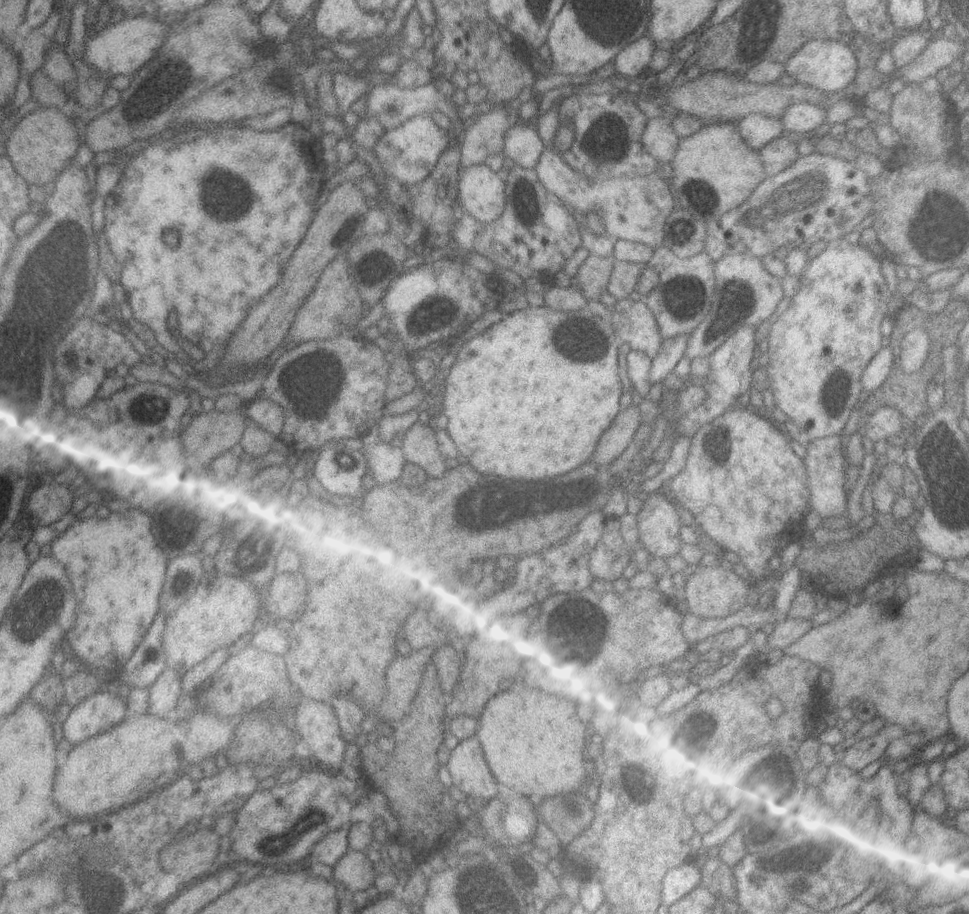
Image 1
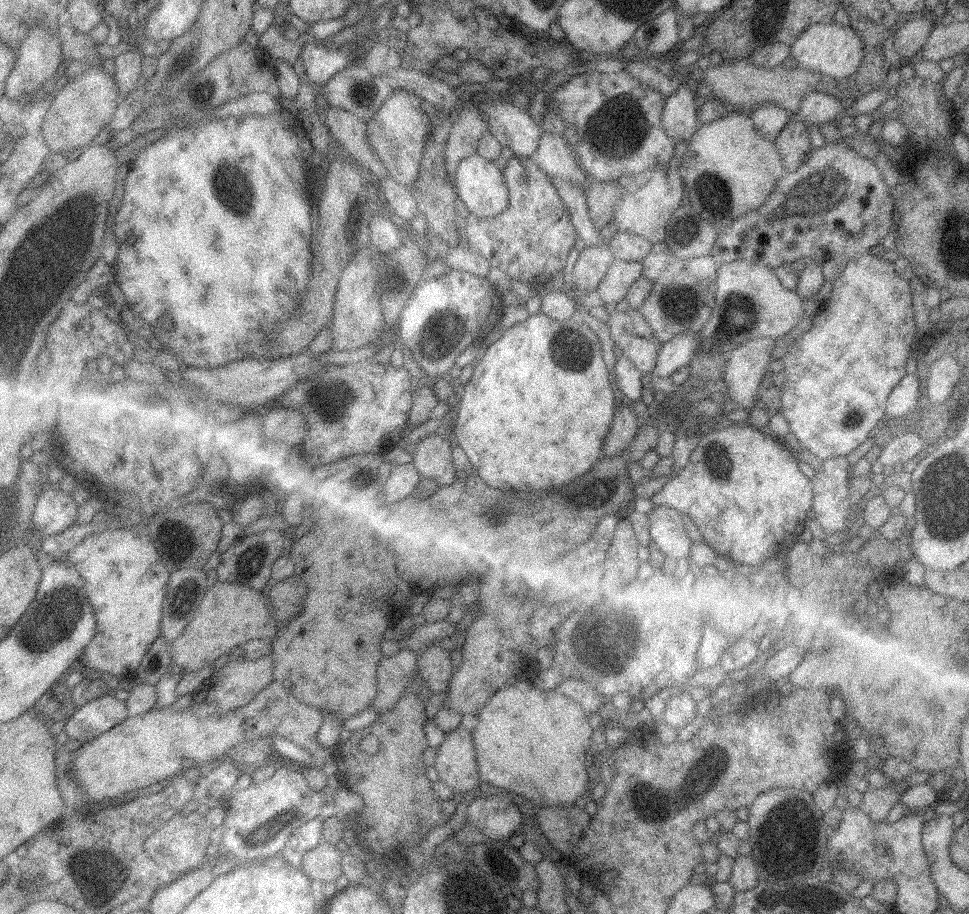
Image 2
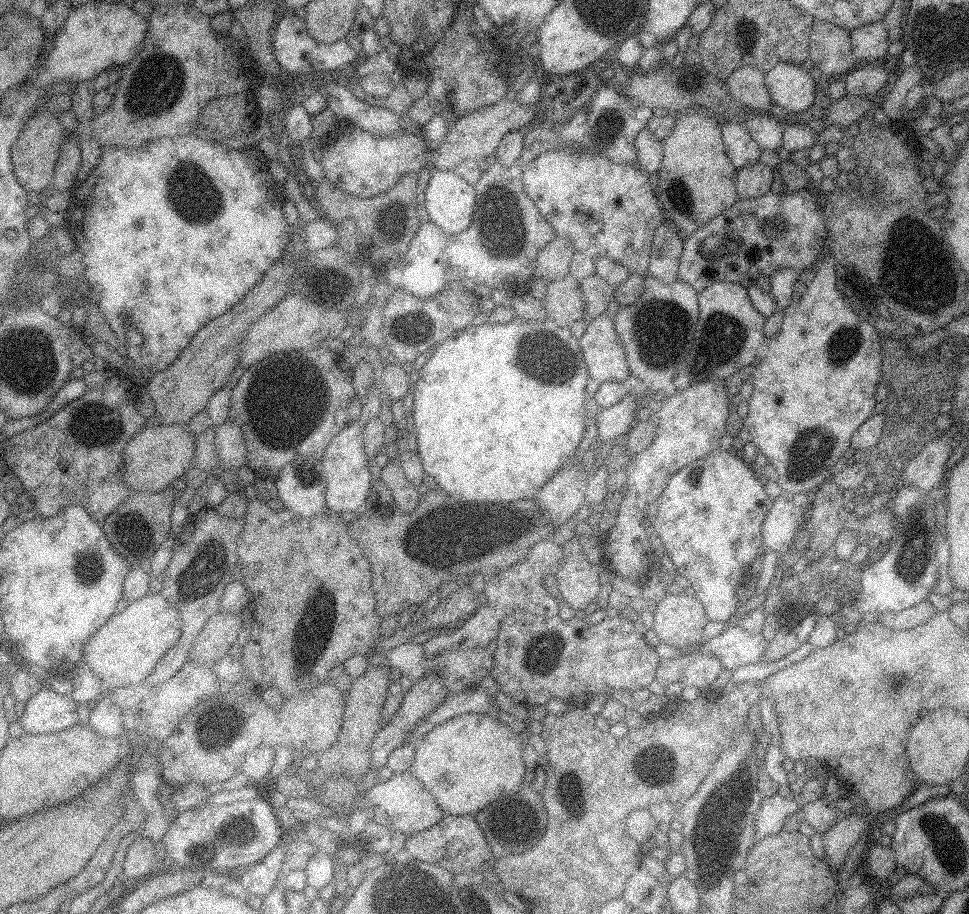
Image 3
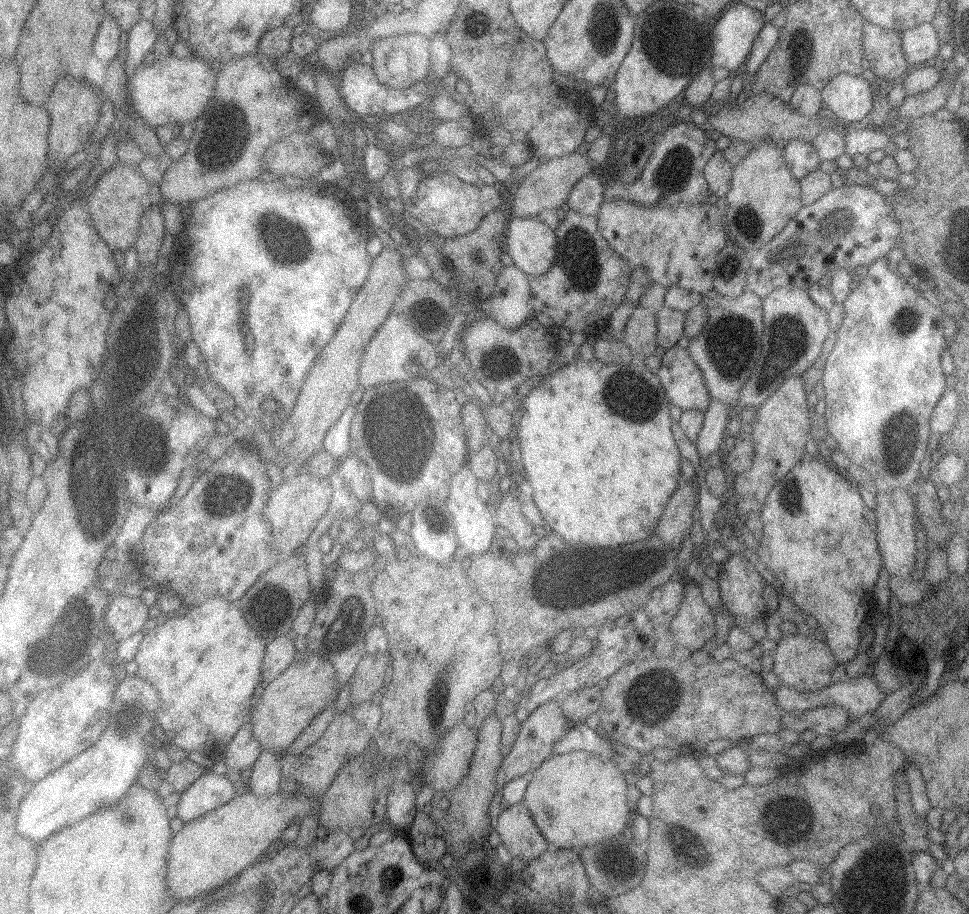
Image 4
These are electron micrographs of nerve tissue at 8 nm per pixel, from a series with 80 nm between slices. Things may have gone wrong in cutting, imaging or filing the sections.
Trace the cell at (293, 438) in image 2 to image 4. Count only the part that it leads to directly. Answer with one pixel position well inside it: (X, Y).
(355, 473)

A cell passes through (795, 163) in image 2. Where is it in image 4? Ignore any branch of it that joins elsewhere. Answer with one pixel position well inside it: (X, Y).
(815, 185)

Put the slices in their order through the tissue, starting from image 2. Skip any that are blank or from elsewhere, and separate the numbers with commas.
2, 1, 4, 3

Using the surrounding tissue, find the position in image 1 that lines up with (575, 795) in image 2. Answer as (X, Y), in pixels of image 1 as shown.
(578, 789)

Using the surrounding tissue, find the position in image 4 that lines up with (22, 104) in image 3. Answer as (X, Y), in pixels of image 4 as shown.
(94, 161)

